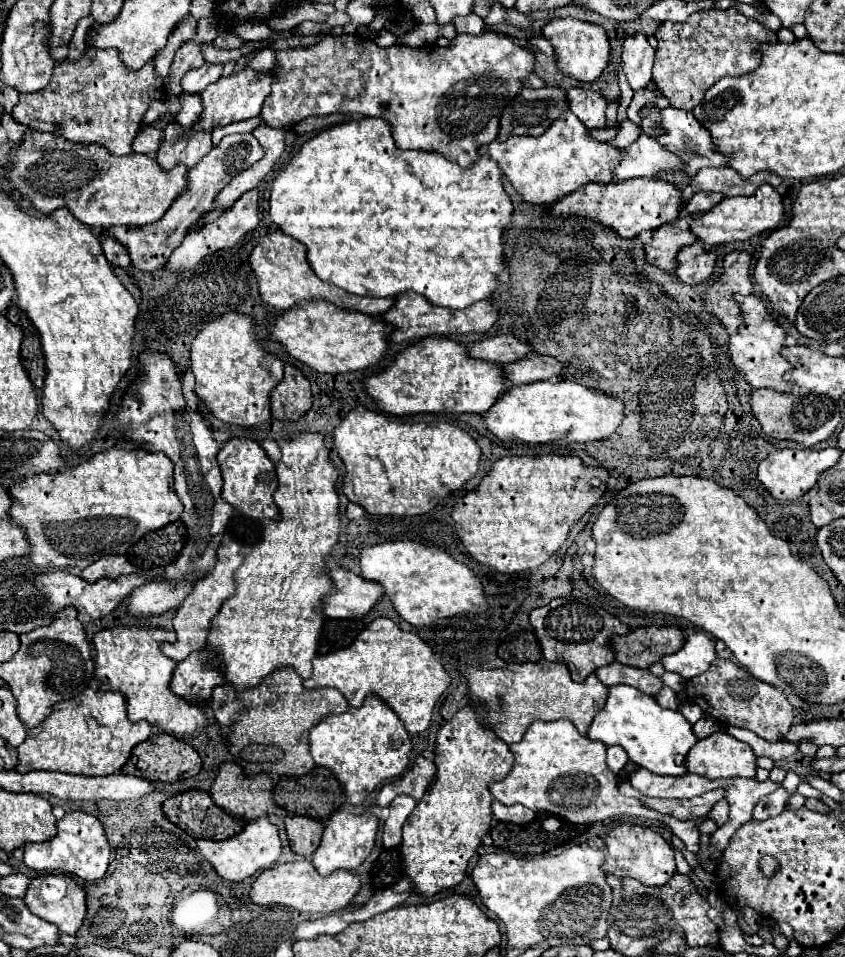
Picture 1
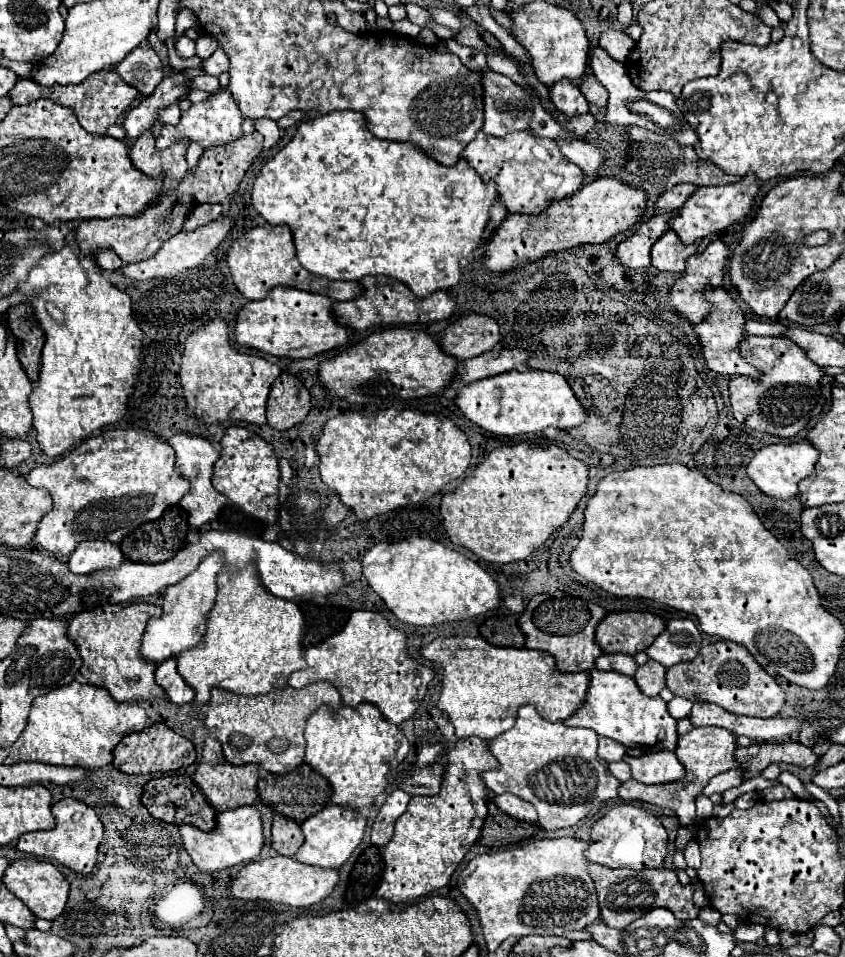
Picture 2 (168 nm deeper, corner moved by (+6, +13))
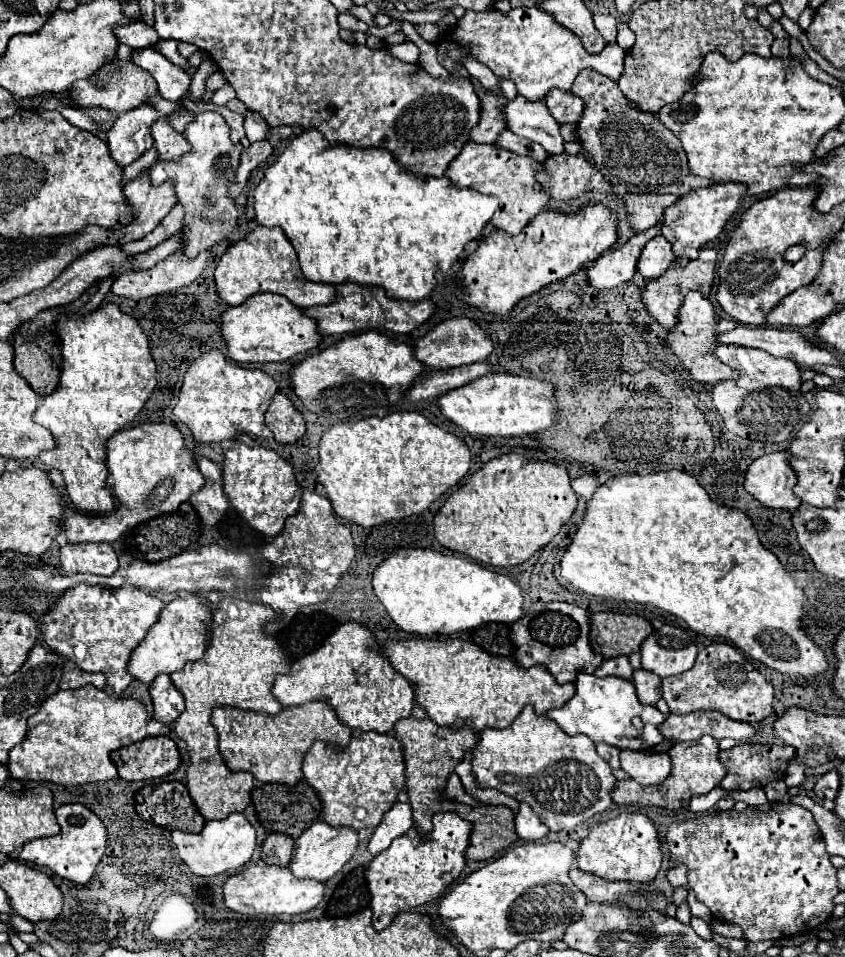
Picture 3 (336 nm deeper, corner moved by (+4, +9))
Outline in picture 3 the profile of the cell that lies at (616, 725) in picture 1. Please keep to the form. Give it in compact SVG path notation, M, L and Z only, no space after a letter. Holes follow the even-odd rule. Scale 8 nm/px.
M581 672L575 680L577 692L575 696L559 710L549 710L549 718L559 724L565 734L585 734L593 742L605 742L611 746L617 746L621 750L645 750L651 746L657 746L663 742L663 736L659 732L661 722L665 716L655 706L643 706L635 694L635 686L631 680L621 680L615 676L599 678L595 674ZM639 716L643 720L643 730L637 730L633 726L633 718Z

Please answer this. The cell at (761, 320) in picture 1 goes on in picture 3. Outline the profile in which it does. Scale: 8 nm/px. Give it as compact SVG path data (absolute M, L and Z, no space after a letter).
M689 292L685 296L685 302L681 306L681 314L679 314L679 324L677 330L671 330L667 336L667 344L673 348L673 354L679 358L679 362L691 372L691 376L697 382L707 382L707 384L717 384L723 380L737 380L739 372L729 368L727 364L723 364L721 360L717 360L715 356L715 348L719 346L717 340L717 324L721 322L721 316L717 312L717 308L703 298L701 292Z

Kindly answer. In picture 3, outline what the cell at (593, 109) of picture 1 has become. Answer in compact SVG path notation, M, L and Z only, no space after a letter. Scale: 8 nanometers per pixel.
M551 90L545 96L545 104L551 112L551 116L559 122L577 122L583 112L583 102L577 98L573 92L563 92L563 90Z

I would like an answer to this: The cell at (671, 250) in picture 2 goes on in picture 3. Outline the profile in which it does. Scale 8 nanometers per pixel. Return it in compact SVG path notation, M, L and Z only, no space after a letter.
M657 236L657 238L649 240L645 250L641 252L637 272L643 278L653 280L653 278L659 278L661 274L665 274L665 270L669 270L675 262L677 262L677 256L673 254L671 244L667 242L667 238Z

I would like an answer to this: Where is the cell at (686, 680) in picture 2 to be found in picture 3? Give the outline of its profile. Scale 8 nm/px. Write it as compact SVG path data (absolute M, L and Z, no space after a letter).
M709 644L699 650L697 662L685 674L677 674L673 678L665 678L661 682L661 692L669 710L673 714L689 714L695 710L719 710L721 714L757 724L773 714L773 686L759 674L759 670L733 646L729 644Z

